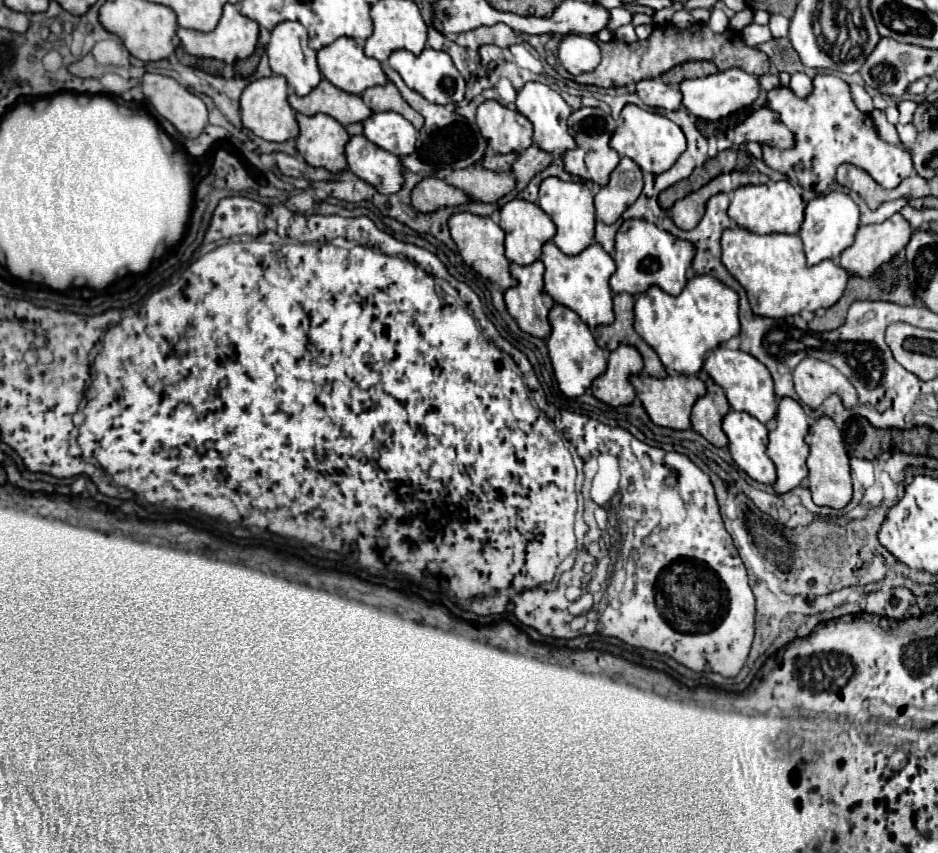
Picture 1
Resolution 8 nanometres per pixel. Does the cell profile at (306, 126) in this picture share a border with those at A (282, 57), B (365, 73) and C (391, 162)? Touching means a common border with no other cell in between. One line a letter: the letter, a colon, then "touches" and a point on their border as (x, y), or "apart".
A: apart
B: apart
C: touches (344, 152)

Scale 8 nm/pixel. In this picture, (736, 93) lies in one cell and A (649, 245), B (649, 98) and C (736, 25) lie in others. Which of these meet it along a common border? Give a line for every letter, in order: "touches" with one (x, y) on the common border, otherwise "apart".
A: apart
B: touches (681, 96)
C: apart

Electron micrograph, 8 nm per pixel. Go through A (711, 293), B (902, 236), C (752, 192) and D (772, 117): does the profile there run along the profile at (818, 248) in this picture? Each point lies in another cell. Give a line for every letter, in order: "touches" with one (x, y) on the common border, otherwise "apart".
A: apart
B: touches (849, 245)
C: touches (804, 219)
D: apart

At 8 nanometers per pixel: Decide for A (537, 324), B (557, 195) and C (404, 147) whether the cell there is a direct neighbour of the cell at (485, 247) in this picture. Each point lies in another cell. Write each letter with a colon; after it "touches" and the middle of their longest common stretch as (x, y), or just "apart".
A: touches (512, 277)
B: apart
C: apart

